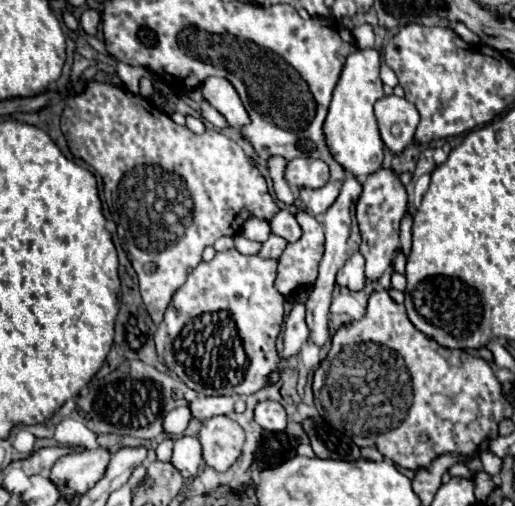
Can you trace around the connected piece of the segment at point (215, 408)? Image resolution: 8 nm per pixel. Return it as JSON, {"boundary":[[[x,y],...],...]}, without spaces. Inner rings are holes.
{"boundary":[[[230,396],[198,398],[198,400],[190,402],[190,412],[192,412],[192,418],[204,422],[204,420],[218,416],[218,414],[232,414],[234,412],[234,400]]]}

